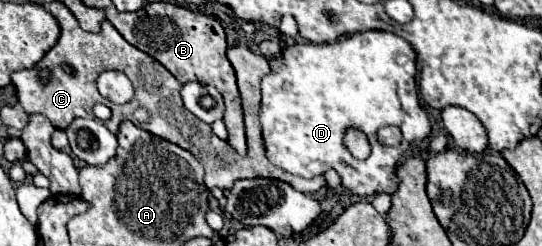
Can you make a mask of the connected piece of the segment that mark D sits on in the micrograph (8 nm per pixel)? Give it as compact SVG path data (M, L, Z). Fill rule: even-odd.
M362 31L354 33L336 43L302 43L286 47L282 59L270 61L270 73L262 79L262 107L260 107L260 125L262 139L266 147L266 157L272 165L300 175L314 177L324 173L326 169L336 169L342 177L342 185L356 195L372 195L372 193L388 193L392 195L398 187L396 177L396 159L402 157L410 147L421 146L424 139L430 138L430 121L425 109L422 109L414 79L418 73L418 55L414 47L388 31ZM384 125L396 125L402 131L402 142L397 147L384 147L377 142L377 131ZM354 127L366 133L372 153L368 159L356 159L346 143L342 143L346 129Z

